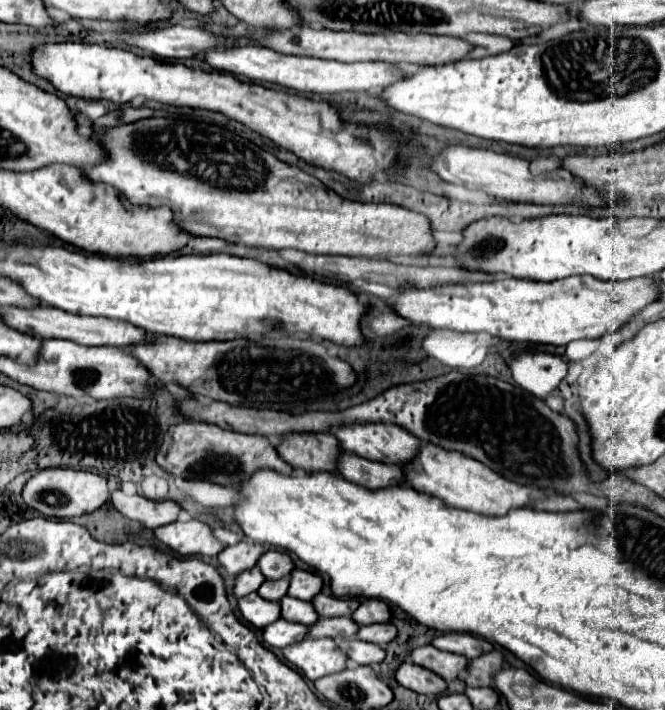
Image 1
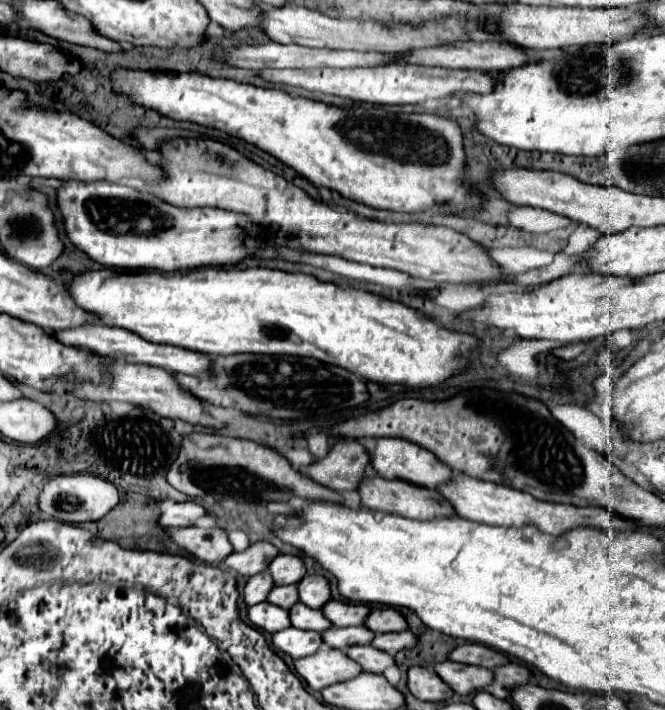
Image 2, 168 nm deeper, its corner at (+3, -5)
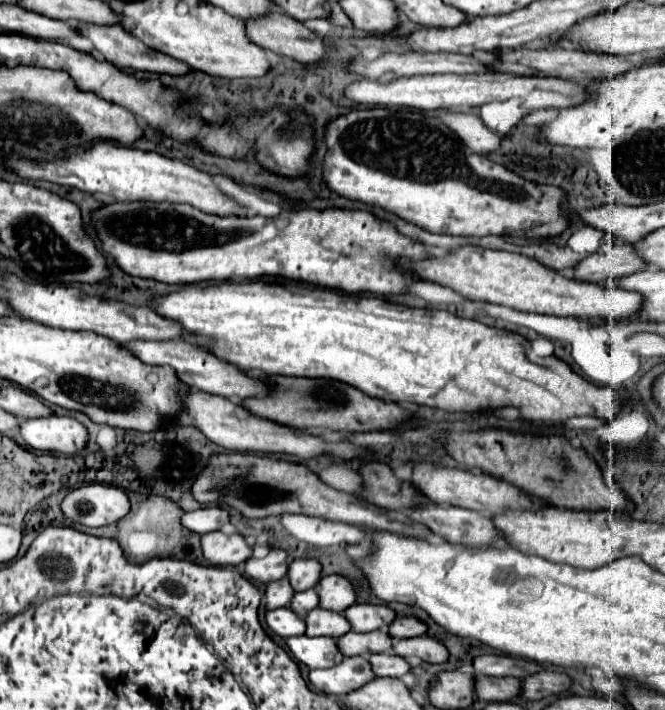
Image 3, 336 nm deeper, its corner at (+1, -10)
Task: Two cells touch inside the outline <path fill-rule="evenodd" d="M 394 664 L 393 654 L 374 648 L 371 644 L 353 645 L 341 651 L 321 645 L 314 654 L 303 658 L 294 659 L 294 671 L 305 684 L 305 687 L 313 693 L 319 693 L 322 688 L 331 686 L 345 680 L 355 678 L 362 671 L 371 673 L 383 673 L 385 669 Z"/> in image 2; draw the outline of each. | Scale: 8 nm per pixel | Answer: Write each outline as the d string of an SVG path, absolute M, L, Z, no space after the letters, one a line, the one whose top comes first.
M370 643L350 646L344 650L344 654L357 662L364 672L383 673L394 664L393 654L374 648Z
M321 645L314 654L294 659L294 671L313 693L322 688L355 678L362 668L344 651Z

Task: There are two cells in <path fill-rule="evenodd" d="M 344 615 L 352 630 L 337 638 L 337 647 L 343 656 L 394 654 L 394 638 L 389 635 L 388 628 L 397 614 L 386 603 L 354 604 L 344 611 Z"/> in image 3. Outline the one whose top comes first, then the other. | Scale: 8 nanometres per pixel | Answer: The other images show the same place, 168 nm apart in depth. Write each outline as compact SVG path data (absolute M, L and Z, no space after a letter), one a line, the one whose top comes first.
M386 603L351 605L344 611L345 618L350 622L352 631L367 633L377 629L388 630L389 625L396 619L396 611Z
M377 629L367 633L349 631L337 638L338 650L343 656L370 656L370 654L387 653L394 654L394 638L388 630Z

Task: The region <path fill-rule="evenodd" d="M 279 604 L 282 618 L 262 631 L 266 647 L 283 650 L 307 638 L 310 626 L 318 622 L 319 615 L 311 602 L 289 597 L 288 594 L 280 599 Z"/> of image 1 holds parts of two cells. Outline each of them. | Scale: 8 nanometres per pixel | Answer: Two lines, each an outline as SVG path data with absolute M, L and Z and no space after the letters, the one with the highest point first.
M287 594L280 599L279 604L281 605L282 618L286 621L300 623L310 628L314 622L319 620L318 612L314 610L314 605L309 601L289 597Z
M281 618L279 621L274 621L271 625L267 625L262 631L266 647L277 647L283 650L285 647L299 643L299 641L307 638L309 627Z

